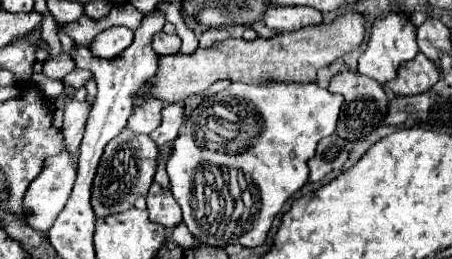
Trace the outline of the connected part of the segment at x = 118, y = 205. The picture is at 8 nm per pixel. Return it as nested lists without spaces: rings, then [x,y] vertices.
[[[123,128],[121,134],[117,134],[105,146],[105,152],[97,168],[97,176],[93,180],[91,204],[95,214],[109,216],[133,208],[133,202],[149,192],[149,186],[153,184],[153,176],[157,172],[157,164],[159,164],[159,150],[157,144],[151,140],[151,136],[137,134],[131,128]]]

